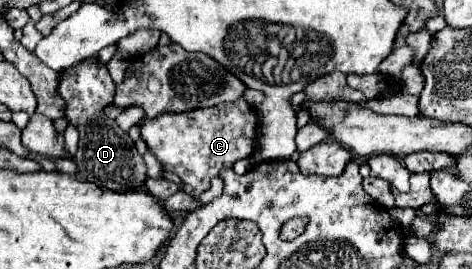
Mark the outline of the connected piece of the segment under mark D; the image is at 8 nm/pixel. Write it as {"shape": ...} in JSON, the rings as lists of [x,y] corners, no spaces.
{"shape":[[[88,58],[86,62],[80,62],[78,66],[72,66],[62,72],[60,96],[66,100],[66,118],[70,124],[74,124],[80,132],[78,152],[74,156],[74,162],[78,166],[78,178],[90,180],[98,184],[100,188],[112,190],[112,192],[130,192],[138,190],[146,180],[146,166],[142,156],[136,152],[136,146],[128,132],[120,130],[112,118],[104,116],[104,108],[112,104],[116,86],[106,70],[106,66],[98,64],[96,58]]]}

